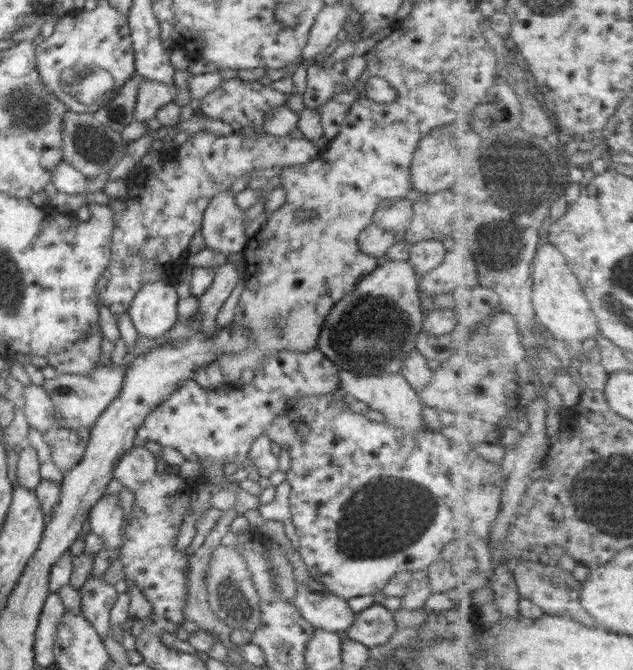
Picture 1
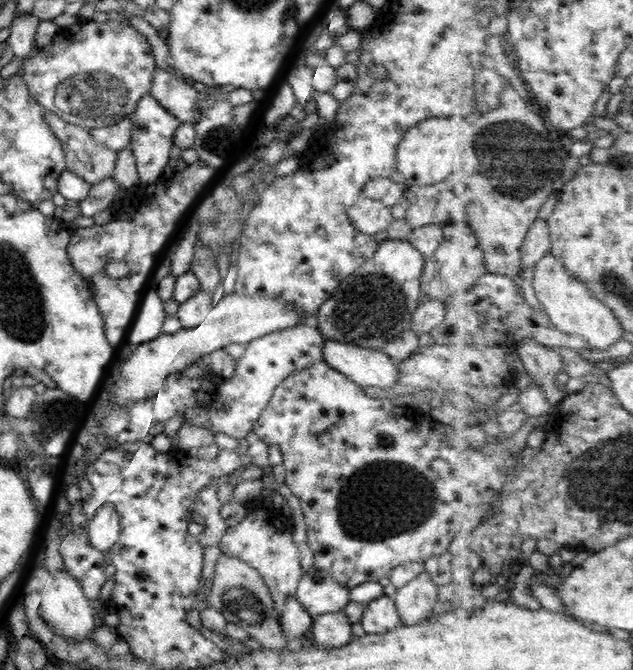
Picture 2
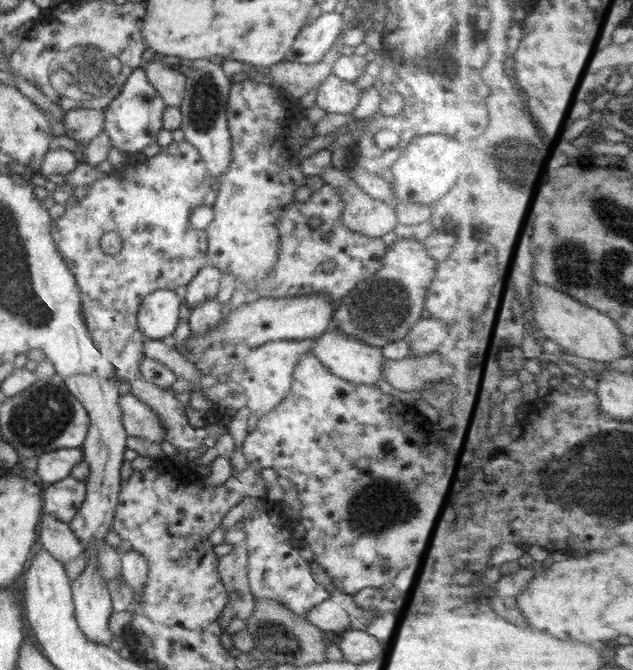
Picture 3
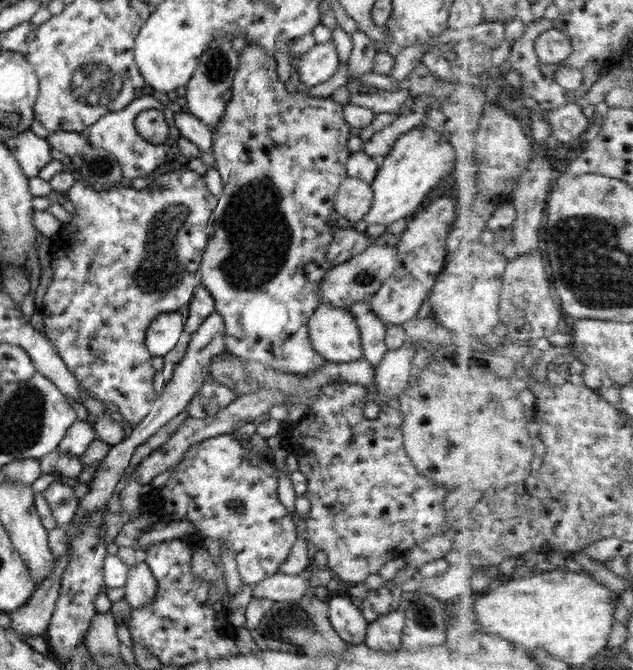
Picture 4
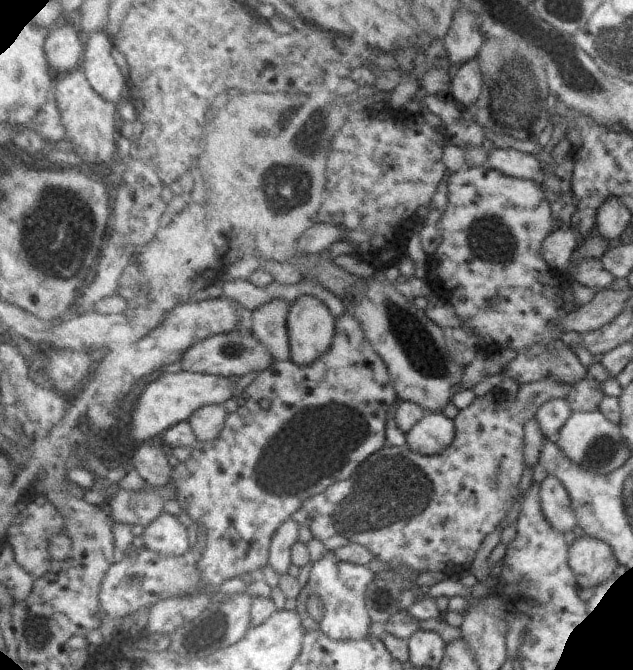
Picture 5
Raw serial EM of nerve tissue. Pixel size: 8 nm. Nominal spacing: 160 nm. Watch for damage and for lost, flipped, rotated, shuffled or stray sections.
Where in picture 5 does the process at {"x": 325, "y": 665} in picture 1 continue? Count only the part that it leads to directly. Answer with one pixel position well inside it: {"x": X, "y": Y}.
{"x": 466, "y": 83}

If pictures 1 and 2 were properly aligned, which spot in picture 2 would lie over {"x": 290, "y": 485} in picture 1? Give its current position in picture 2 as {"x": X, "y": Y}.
{"x": 287, "y": 471}

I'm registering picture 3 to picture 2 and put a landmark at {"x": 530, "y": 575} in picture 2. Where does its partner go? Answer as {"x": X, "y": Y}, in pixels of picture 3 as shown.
{"x": 513, "y": 575}

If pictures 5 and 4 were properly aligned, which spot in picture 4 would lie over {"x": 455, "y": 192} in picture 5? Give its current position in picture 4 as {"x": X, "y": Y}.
{"x": 295, "y": 526}

